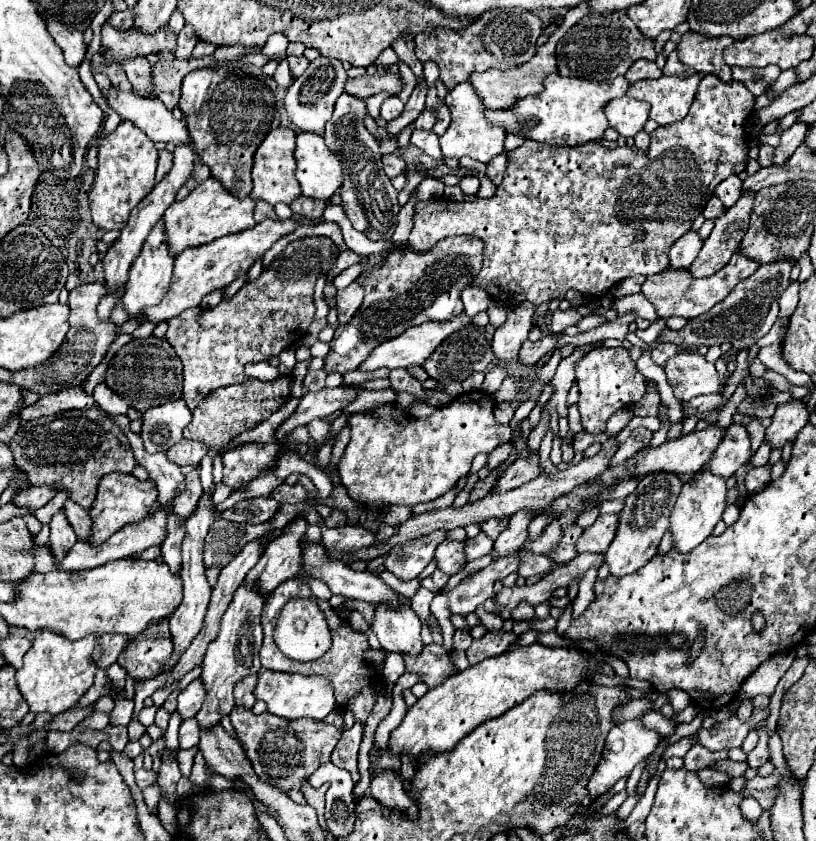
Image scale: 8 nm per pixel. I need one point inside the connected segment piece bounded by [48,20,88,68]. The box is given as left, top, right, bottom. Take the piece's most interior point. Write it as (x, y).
(72, 43)

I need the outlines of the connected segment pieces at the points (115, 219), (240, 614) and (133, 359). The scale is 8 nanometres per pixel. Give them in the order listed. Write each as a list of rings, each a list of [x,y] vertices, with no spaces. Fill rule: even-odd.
[[[122,120],[118,128],[108,134],[98,148],[98,170],[90,188],[90,212],[94,224],[108,230],[122,230],[132,208],[154,188],[156,184],[158,150],[154,142],[130,120]]]
[[[242,582],[238,586],[228,610],[224,612],[222,622],[220,622],[220,632],[208,646],[208,652],[202,662],[200,680],[204,682],[204,688],[206,688],[206,702],[202,706],[202,710],[196,714],[196,720],[202,728],[218,724],[224,714],[232,712],[232,708],[234,708],[232,690],[234,690],[236,682],[240,682],[242,678],[246,678],[250,674],[260,672],[260,656],[258,656],[260,644],[262,644],[260,616],[262,616],[264,604],[266,604],[266,596],[260,596],[260,592],[256,592],[256,588],[252,588],[252,584]]]
[[[148,336],[130,340],[110,360],[104,382],[132,408],[146,412],[152,406],[160,406],[182,396],[182,362],[164,338]]]

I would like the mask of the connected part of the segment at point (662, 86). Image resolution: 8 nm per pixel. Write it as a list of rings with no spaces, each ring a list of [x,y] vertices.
[[[700,74],[692,76],[662,76],[656,80],[638,80],[628,88],[628,96],[646,100],[652,110],[650,118],[660,126],[674,124],[686,118],[700,84]]]

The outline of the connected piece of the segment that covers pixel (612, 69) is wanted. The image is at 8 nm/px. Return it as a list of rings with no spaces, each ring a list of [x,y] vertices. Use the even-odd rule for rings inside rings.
[[[610,12],[610,14],[588,14],[578,24],[574,24],[556,46],[558,58],[558,74],[574,76],[592,82],[612,80],[622,76],[636,60],[656,60],[654,40],[644,38],[642,32],[632,24],[626,12]]]

